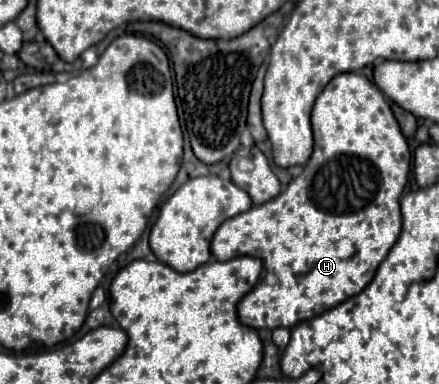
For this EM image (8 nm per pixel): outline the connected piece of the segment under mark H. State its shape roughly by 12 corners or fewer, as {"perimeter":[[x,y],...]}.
{"perimeter":[[357,73],[315,101],[315,151],[227,219],[263,259],[237,305],[293,327],[359,295],[401,233],[411,151]]}

